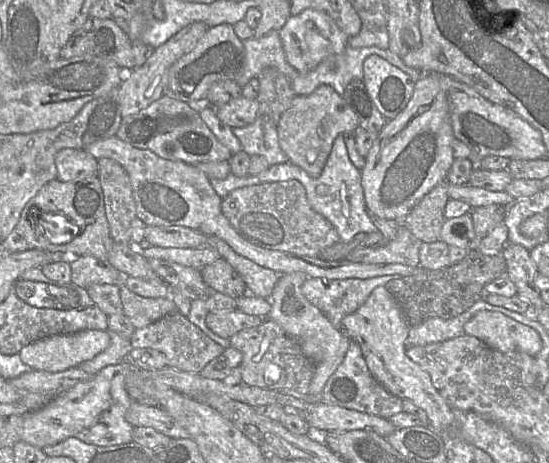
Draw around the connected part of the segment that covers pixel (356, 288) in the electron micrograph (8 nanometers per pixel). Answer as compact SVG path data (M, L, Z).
M398 274L382 275L368 279L347 278L326 280L307 277L301 286L305 298L316 306L339 330L342 319L355 312L374 288L404 277Z

